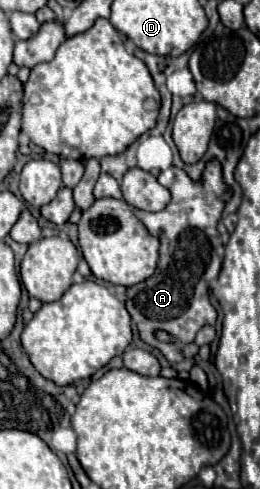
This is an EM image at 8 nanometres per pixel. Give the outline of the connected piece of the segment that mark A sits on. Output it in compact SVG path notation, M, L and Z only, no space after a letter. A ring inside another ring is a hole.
M219 160L205 164L201 182L195 182L187 176L185 170L171 166L159 174L159 182L169 188L171 202L161 212L143 212L135 210L139 220L147 230L159 238L159 264L151 278L127 288L127 310L131 320L137 324L139 336L143 342L159 348L163 356L173 364L183 360L183 346L191 344L197 330L205 324L215 324L217 312L209 302L209 282L219 274L221 262L217 250L221 244L217 222L223 214L227 200L231 198L231 188L223 182L223 170ZM189 240L211 240L211 268L207 260L205 242ZM165 330L173 336L171 342L159 342L155 332Z

